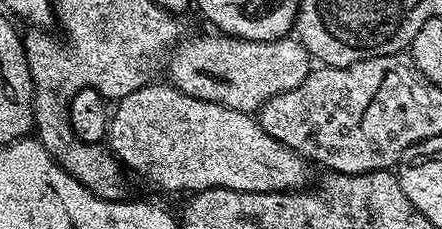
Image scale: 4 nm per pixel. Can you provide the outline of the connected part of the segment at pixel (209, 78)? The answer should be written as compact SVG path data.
M292 35L273 41L212 36L216 37L185 40L171 50L166 61L167 80L178 91L194 95L194 99L206 99L234 111L255 114L267 101L274 99L274 95L298 87L314 68L313 58L309 57L306 47Z

